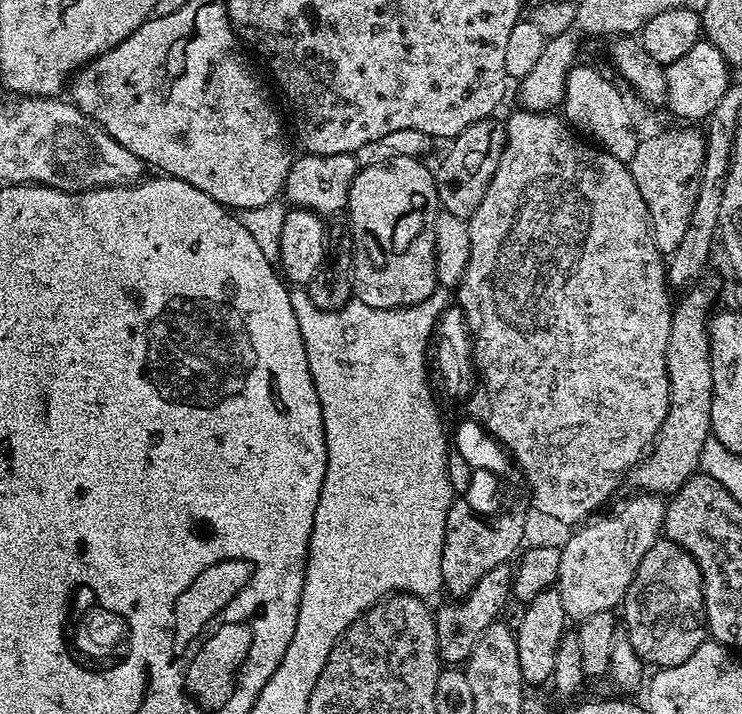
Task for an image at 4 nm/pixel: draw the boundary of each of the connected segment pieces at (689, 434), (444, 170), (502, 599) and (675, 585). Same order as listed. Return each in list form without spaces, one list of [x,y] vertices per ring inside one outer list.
[[[693,286],[683,293],[681,300],[675,301],[672,310],[672,325],[670,326],[670,342],[666,346],[666,370],[668,371],[668,409],[666,418],[658,430],[655,440],[652,441],[650,451],[644,459],[628,473],[627,483],[632,483],[633,489],[644,494],[671,494],[680,488],[690,477],[697,475],[702,446],[712,436],[710,422],[710,406],[712,405],[712,355],[710,354],[710,338],[708,325],[713,315],[712,292],[708,288]]]
[[[496,118],[474,122],[474,126],[466,126],[462,134],[455,136],[451,141],[452,149],[445,154],[444,161],[434,168],[436,189],[443,211],[468,220],[474,210],[482,206],[482,198],[486,198],[486,190],[498,170],[507,137],[507,127],[501,121],[499,124]]]
[[[508,564],[494,566],[494,570],[489,570],[483,578],[478,578],[474,590],[470,590],[470,594],[463,597],[459,603],[448,602],[452,604],[444,604],[440,609],[435,609],[438,650],[445,665],[463,665],[474,650],[474,642],[478,642],[480,635],[501,619],[500,611],[507,606],[512,596],[513,575],[513,569]]]
[[[661,538],[654,542],[654,546],[650,546],[650,550],[646,550],[642,562],[638,562],[638,570],[622,605],[622,624],[623,627],[624,624],[628,627],[626,638],[630,646],[634,646],[645,665],[655,666],[657,669],[679,666],[686,662],[686,658],[690,658],[690,654],[694,654],[694,650],[698,650],[698,646],[706,638],[702,574],[698,562],[689,552],[682,550],[682,546],[678,546],[673,540]]]

